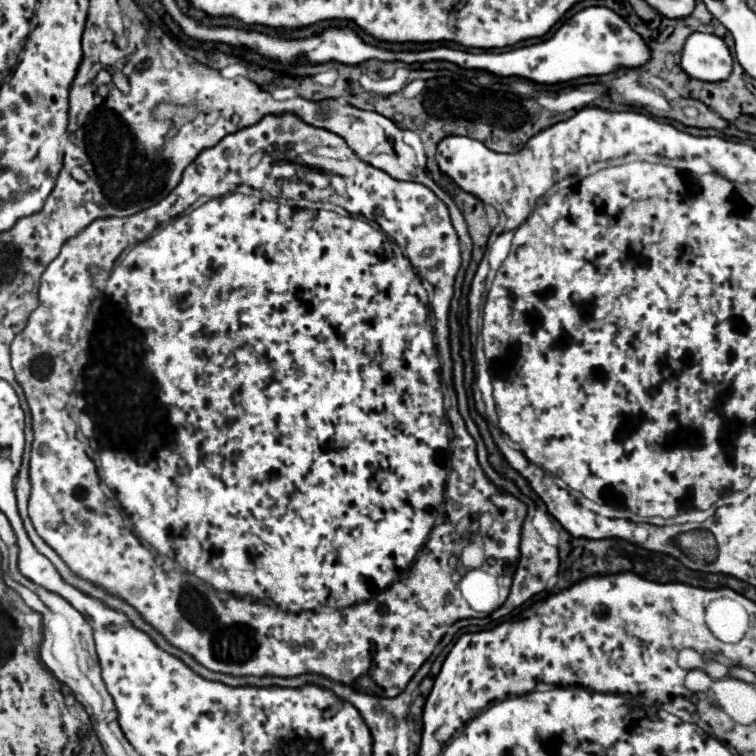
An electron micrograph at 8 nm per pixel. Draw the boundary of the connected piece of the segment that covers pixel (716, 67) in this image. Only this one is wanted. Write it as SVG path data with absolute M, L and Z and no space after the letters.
M693 32L683 46L681 68L691 78L721 82L727 80L733 72L733 56L723 38L715 34Z

